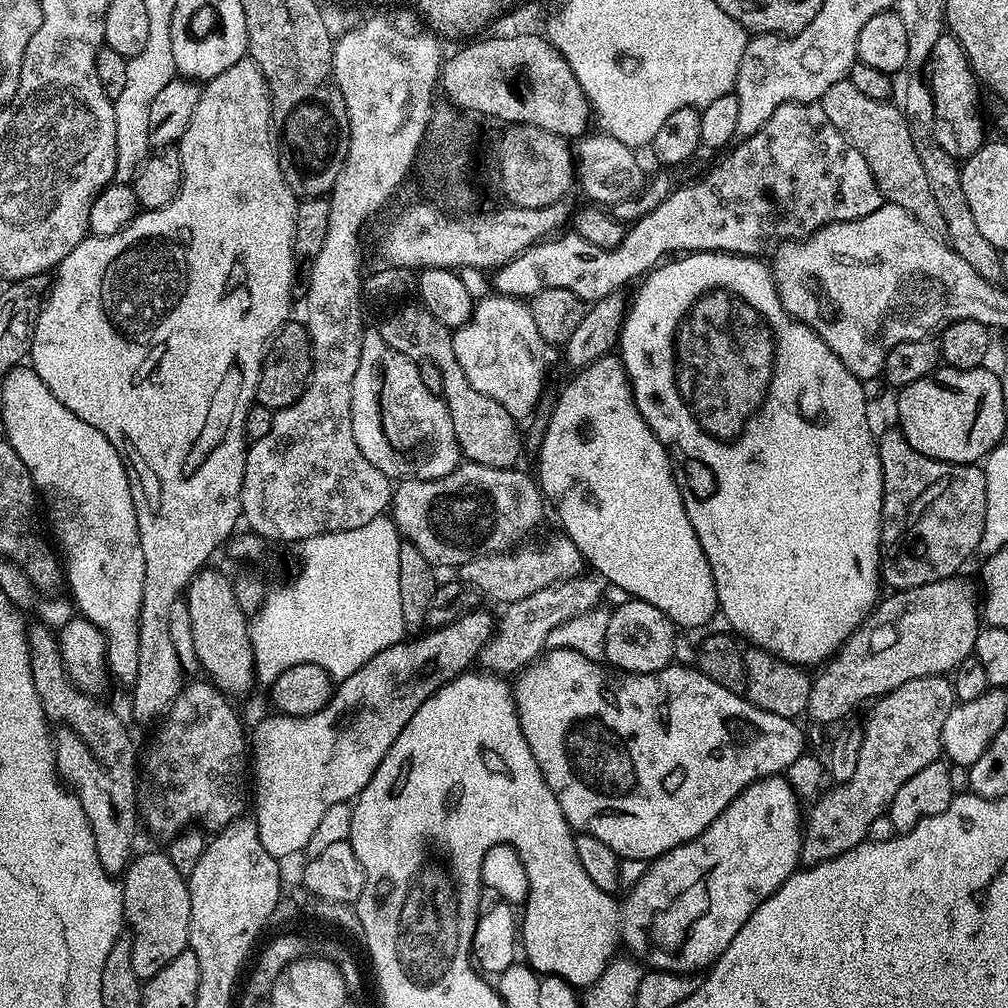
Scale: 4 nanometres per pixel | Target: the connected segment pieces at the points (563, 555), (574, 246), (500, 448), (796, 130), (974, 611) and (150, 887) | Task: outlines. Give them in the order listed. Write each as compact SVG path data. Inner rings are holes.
M557 534L537 548L524 547L528 546L520 546L507 552L495 552L489 556L479 556L461 564L458 569L459 579L480 593L481 597L488 599L489 596L492 600L501 600L501 605L507 606L534 594L534 590L542 590L563 580L577 579L585 571L586 565L582 554L569 536Z
M572 230L545 238L518 254L518 258L514 258L510 263L495 269L490 276L491 287L499 295L517 298L531 298L539 292L545 292L547 288L566 290L572 298L578 294L586 294L588 288L586 284L582 284L586 282L582 276L588 276L588 264L582 260L584 250L584 239Z
M467 382L460 383L460 404L449 396L447 402L450 422L454 422L454 438L465 461L495 468L510 468L517 463L522 451L521 425L494 398L486 398L486 394L474 390Z
M784 104L780 107L780 110L775 111L771 115L771 118L764 123L758 131L752 136L745 137L742 141L739 141L726 155L728 155L722 162L726 168L733 168L736 171L736 176L740 179L740 184L744 189L741 192L716 192L711 184L702 180L698 184L688 184L685 188L678 187L675 189L675 195L677 201L684 202L684 200L705 200L708 204L714 204L714 208L718 214L718 224L720 238L724 242L751 242L749 251L751 253L759 253L758 251L770 238L776 238L778 242L786 240L804 239L807 236L811 236L820 228L824 228L826 224L832 224L835 221L852 221L858 218L865 217L866 214L872 214L874 210L881 207L884 203L881 191L878 190L877 182L870 173L870 168L866 164L866 160L859 154L858 150L854 149L854 146L850 145L850 142L842 133L838 130L830 118L827 117L826 112L822 110L820 104Z
M953 578L953 579L950 579L950 580L939 580L938 582L930 582L926 586L918 586L917 588L906 588L906 589L903 589L903 590L893 591L891 594L888 594L888 595L892 595L892 596L886 597L885 600L884 600L884 597L883 597L883 599L881 599L879 601L879 603L877 603L876 607L873 608L871 612L869 612L868 617L865 618L865 620L863 620L863 622L861 622L860 625L858 625L856 627L856 629L854 629L854 631L850 634L850 638L848 639L848 641L845 642L841 646L841 648L839 648L836 652L833 652L830 659L827 661L827 663L825 663L823 665L823 667L821 667L819 669L819 671L817 671L817 672L820 672L820 671L821 672L818 673L818 674L815 673L814 679L812 681L812 686L810 688L810 698L808 699L808 706L807 706L807 709L806 709L807 719L810 718L810 719L814 720L812 722L815 722L817 725L820 725L820 726L825 726L824 724L836 724L836 723L837 723L836 725L839 725L841 722L844 722L844 721L839 722L839 720L846 719L847 716L850 715L851 712L854 711L855 708L859 706L859 704L866 703L865 705L867 705L869 702L875 701L877 698L886 695L887 692L893 692L893 690L895 690L895 688L897 688L898 686L902 686L906 682L910 682L914 678L926 678L927 676L942 676L942 675L945 675L945 674L952 674L955 671L956 667L965 658L967 658L968 656L973 655L974 650L975 650L975 640L978 638L978 634L979 634L980 630L982 629L982 612L981 612L981 609L978 607L977 593L976 593L976 596L975 596L975 594L972 593L971 586L968 585L966 581L960 580L960 579L961 578Z
M167 851L144 852L129 863L122 876L124 890L124 919L127 931L132 938L132 961L134 974L138 974L141 982L146 982L162 970L162 966L174 962L178 954L188 948L188 935L190 934L190 890L188 881L182 874L178 874L177 867L170 862Z

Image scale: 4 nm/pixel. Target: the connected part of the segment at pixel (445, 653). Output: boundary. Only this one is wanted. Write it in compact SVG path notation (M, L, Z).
M483 610L467 612L446 626L425 631L419 638L409 639L374 654L374 658L350 674L350 678L335 685L332 701L322 710L309 716L271 714L253 732L251 729L250 764L254 769L254 804L256 800L254 819L258 838L262 838L262 846L266 846L271 856L283 858L295 852L303 853L318 822L322 822L322 814L326 814L326 810L335 804L355 801L370 782L374 770L378 770L390 746L394 746L394 738L398 738L406 722L414 718L418 706L422 706L422 702L429 700L444 684L469 671L471 664L468 663L471 660L473 663L479 657L493 631L494 616L490 613Z

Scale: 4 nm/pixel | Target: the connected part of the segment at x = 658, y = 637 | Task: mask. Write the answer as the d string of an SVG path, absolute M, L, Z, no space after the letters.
M635 598L625 599L625 604L617 606L607 617L604 626L604 660L613 669L622 672L657 672L669 667L673 663L675 654L675 642L678 637L678 629L658 606L650 606L650 602L642 602Z

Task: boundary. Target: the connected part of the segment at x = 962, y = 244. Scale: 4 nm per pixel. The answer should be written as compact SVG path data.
M916 76L909 78L908 85L904 88L902 111L917 129L919 129L918 127L924 128L924 132L913 131L912 137L916 143L918 158L922 158L922 170L926 170L926 179L930 182L934 202L938 202L938 210L942 212L947 243L965 262L970 262L970 266L974 266L974 270L982 278L993 282L999 281L1002 274L1001 253L997 252L994 246L990 246L990 242L986 242L986 238L979 232L978 225L974 222L974 214L966 202L966 193L962 191L961 165L953 160L950 154L946 154L946 150L942 150L942 146L938 146L931 131L928 131L931 129L936 115L934 114L932 89L925 81L923 84Z

